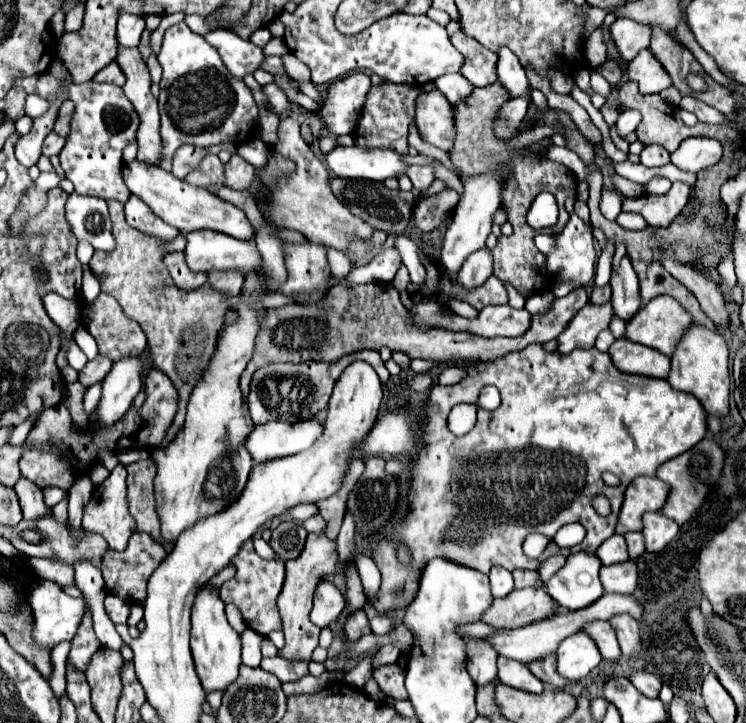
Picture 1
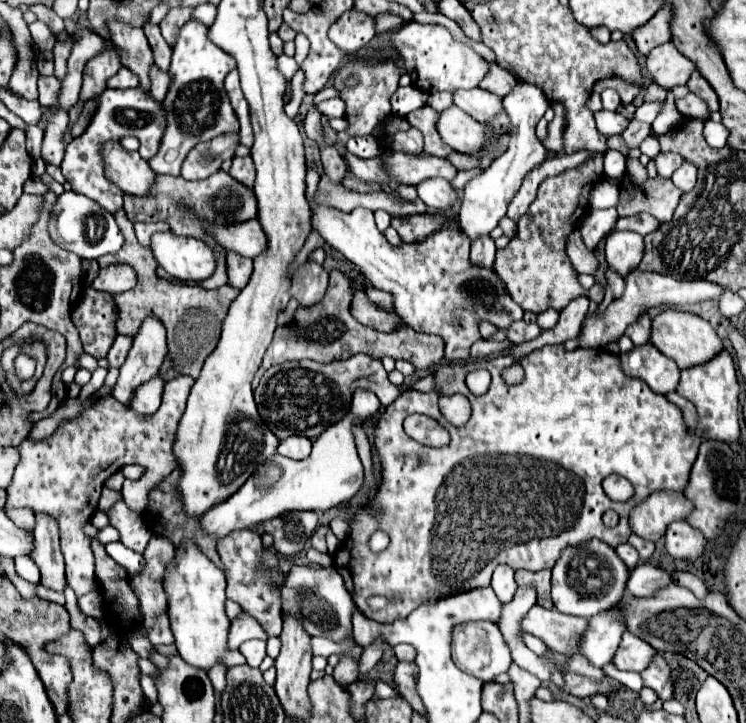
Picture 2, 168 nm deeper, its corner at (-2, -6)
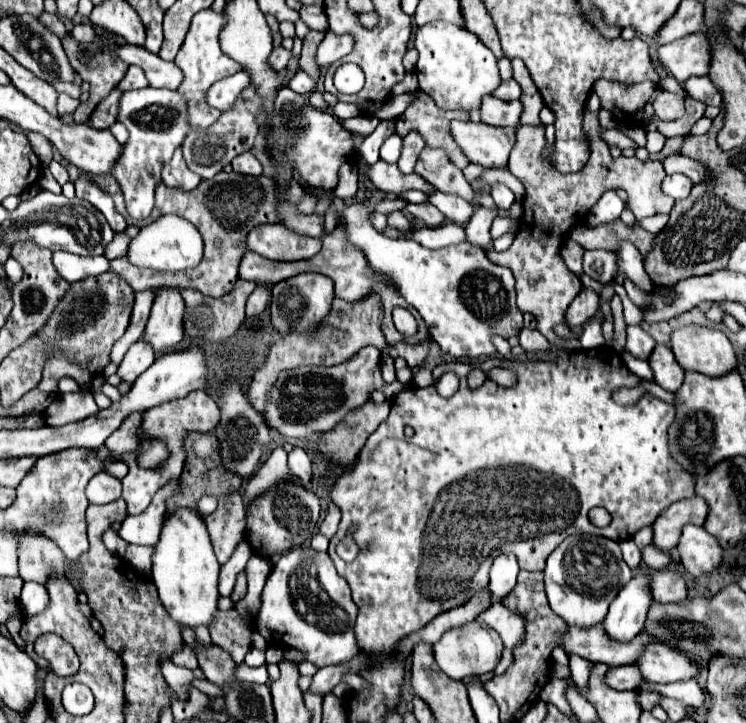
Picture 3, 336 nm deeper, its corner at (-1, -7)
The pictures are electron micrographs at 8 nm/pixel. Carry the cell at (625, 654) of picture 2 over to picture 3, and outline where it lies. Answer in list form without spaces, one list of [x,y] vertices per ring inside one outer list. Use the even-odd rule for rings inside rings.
[[[649,643],[641,651],[639,659],[635,659],[635,665],[641,671],[643,679],[655,683],[689,679],[697,673],[697,667],[693,665],[693,661],[689,661],[687,655],[661,643]]]

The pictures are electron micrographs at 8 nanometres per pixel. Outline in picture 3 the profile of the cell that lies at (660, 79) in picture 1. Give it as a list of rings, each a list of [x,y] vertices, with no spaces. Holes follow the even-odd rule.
[[[703,33],[681,37],[673,43],[659,47],[659,63],[679,83],[689,77],[707,75],[709,71],[709,41]]]

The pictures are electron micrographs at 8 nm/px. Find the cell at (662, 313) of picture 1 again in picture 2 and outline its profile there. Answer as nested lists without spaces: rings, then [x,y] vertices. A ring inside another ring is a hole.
[[[666,310],[652,320],[652,344],[658,350],[662,350],[662,354],[672,358],[680,370],[710,362],[716,354],[720,354],[724,350],[722,340],[716,334],[716,330],[710,326],[710,322],[706,322],[694,314],[676,312],[676,310]]]

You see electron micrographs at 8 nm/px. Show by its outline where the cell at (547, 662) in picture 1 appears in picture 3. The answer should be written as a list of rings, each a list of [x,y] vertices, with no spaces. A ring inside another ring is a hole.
[[[621,665],[621,667],[609,669],[605,673],[605,683],[609,687],[615,687],[617,691],[625,691],[625,689],[637,691],[641,681],[643,681],[643,677],[635,665]]]

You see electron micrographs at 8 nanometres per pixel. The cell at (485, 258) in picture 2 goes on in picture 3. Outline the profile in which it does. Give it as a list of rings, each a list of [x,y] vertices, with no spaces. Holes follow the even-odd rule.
[[[477,207],[477,211],[473,213],[471,221],[465,225],[465,235],[467,235],[467,241],[475,247],[481,247],[481,249],[489,249],[491,247],[491,235],[489,235],[489,229],[491,229],[491,223],[495,219],[495,213],[485,209],[485,207]]]

